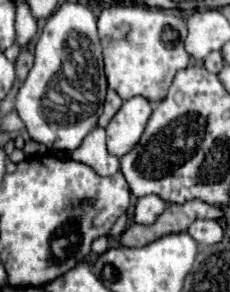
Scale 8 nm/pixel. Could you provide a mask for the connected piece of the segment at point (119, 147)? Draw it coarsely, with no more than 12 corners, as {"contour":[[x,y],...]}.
{"contour":[[124,101],[106,127],[108,153],[126,155],[144,133],[152,107]]}

